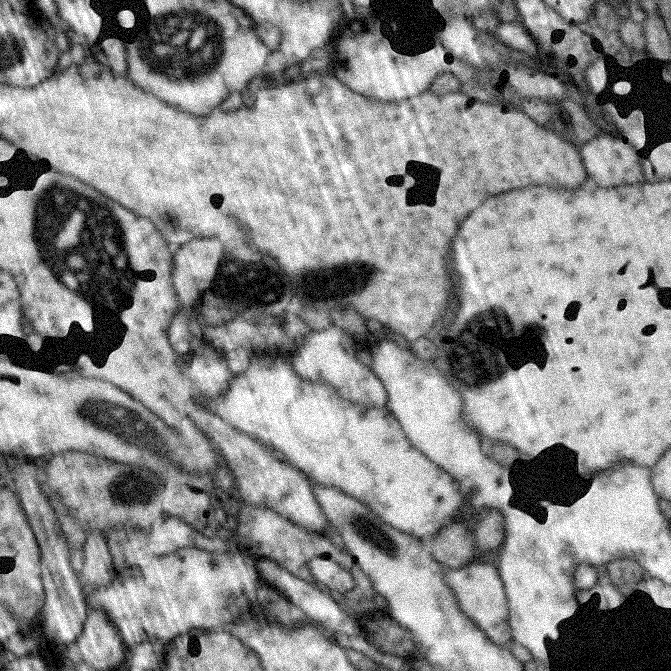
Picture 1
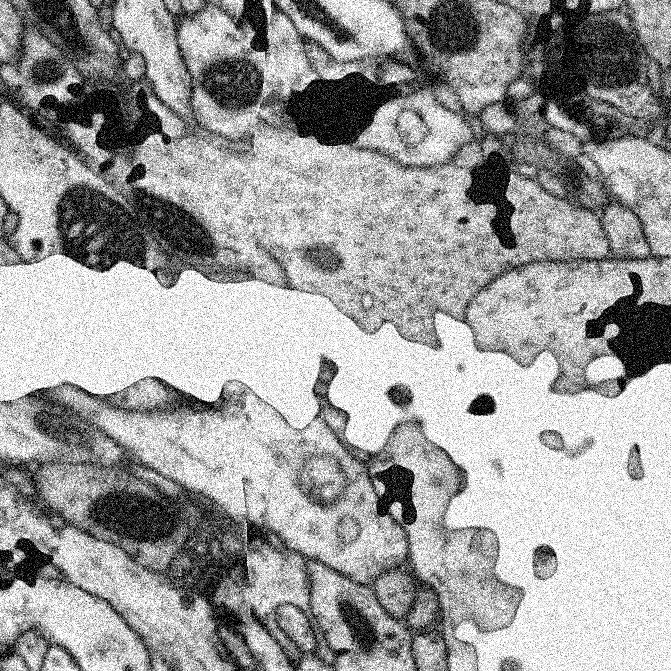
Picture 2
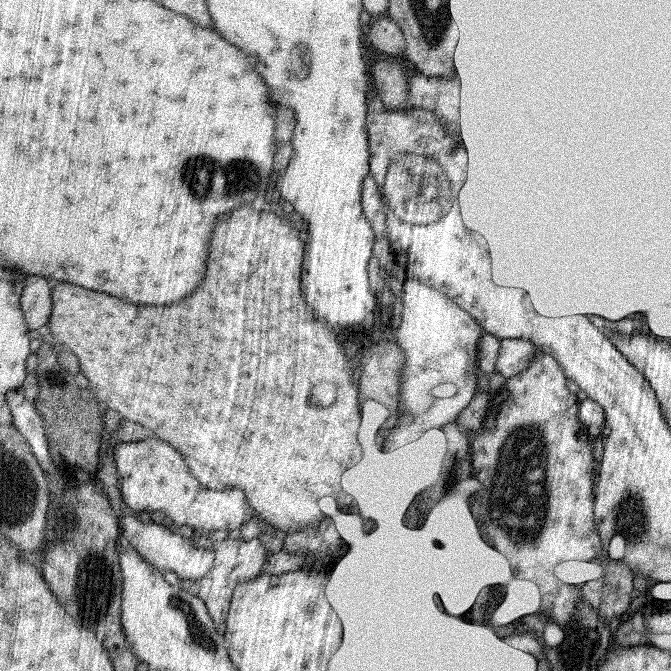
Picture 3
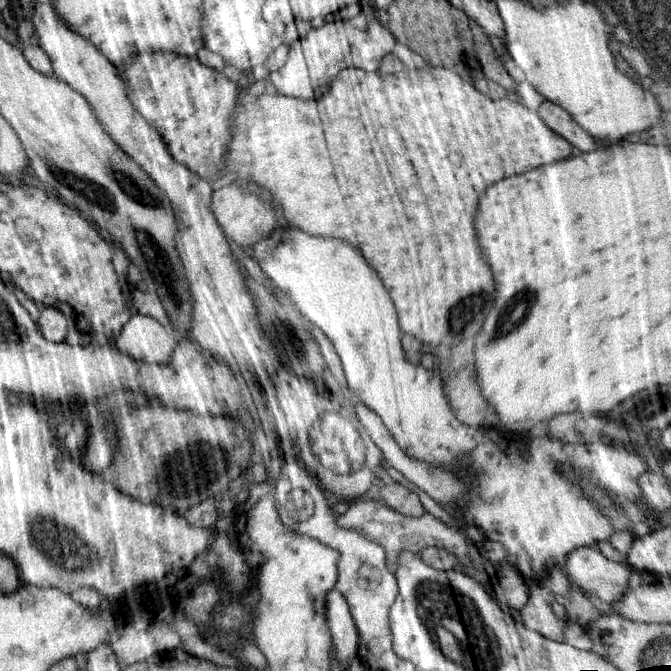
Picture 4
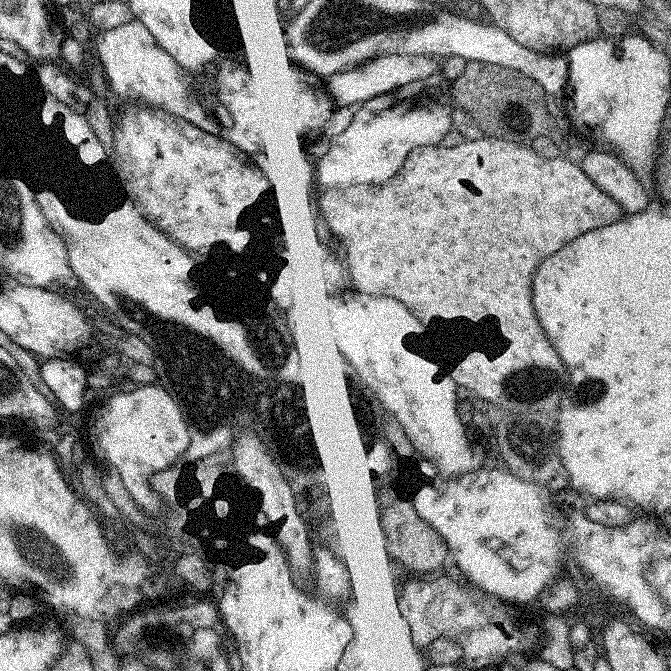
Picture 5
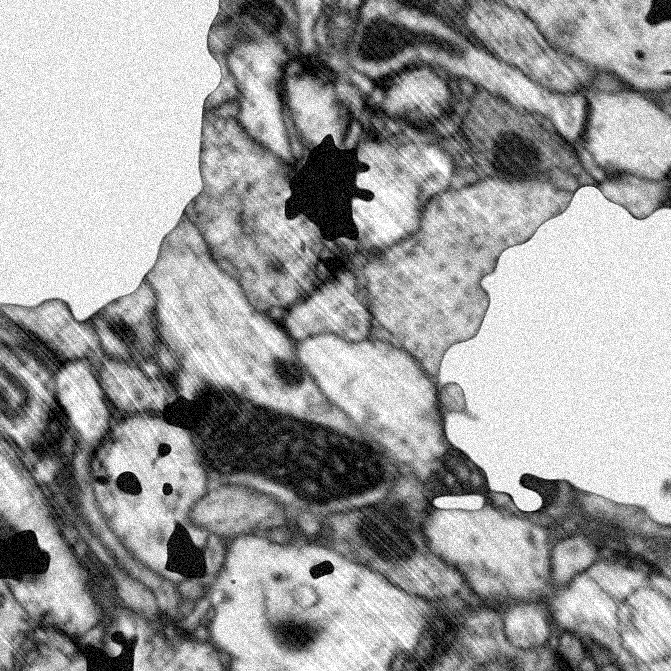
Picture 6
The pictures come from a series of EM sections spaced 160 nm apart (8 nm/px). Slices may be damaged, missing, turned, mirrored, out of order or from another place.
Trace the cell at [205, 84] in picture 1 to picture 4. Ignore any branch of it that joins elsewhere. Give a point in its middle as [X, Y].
[131, 8]

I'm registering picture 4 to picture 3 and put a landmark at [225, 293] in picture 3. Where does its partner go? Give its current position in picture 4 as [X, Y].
[429, 233]

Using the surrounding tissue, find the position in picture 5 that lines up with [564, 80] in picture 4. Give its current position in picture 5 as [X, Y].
[614, 134]

